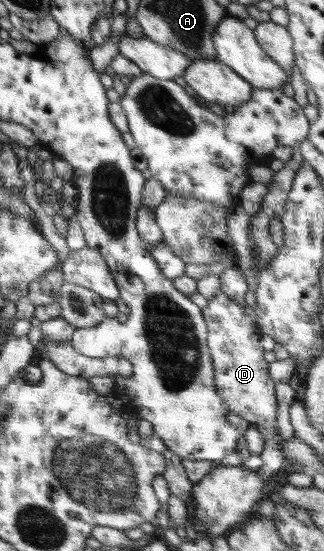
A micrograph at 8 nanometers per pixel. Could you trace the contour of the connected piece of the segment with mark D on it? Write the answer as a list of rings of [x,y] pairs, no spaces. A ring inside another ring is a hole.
[[[222,290],[218,291],[216,297],[210,299],[208,305],[205,308],[201,308],[201,311],[208,329],[207,345],[212,355],[217,395],[225,402],[230,412],[248,421],[250,426],[254,425],[262,434],[262,437],[264,437],[264,441],[266,441],[265,447],[260,454],[263,463],[257,471],[263,483],[267,486],[270,475],[285,466],[287,462],[282,454],[282,450],[280,450],[280,442],[278,442],[280,441],[278,429],[276,429],[278,401],[276,401],[274,390],[275,383],[268,372],[269,363],[263,359],[264,350],[260,346],[261,332],[252,317],[244,312],[245,307],[242,307],[240,304],[236,305],[236,302],[226,297]]]

